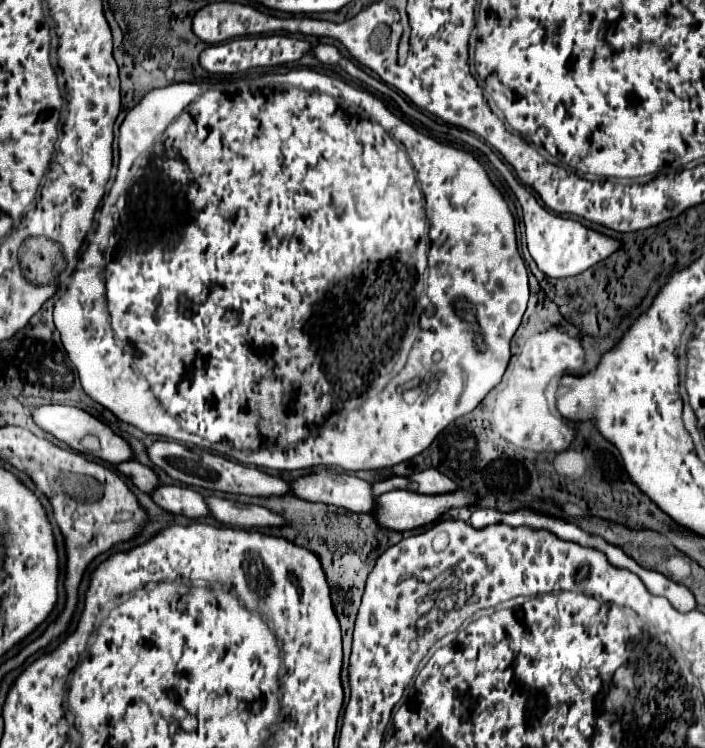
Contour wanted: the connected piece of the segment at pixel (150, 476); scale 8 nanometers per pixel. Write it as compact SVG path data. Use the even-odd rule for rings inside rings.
M137 461L119 463L119 465L117 465L117 471L123 473L125 477L129 477L129 479L133 481L133 485L135 485L137 489L141 489L143 493L151 493L151 491L159 485L157 475L155 475L149 467L141 465L141 463L137 463Z

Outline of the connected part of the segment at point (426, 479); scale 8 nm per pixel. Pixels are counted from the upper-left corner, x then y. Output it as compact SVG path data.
M427 469L421 473L415 473L409 477L409 481L417 481L417 493L421 495L441 495L441 493L453 493L459 489L455 481L451 481L447 475L439 473L437 469Z

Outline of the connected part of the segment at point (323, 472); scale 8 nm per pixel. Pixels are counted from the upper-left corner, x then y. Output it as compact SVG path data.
M323 467L291 481L291 489L295 497L305 501L327 503L353 513L369 513L375 505L367 481Z

